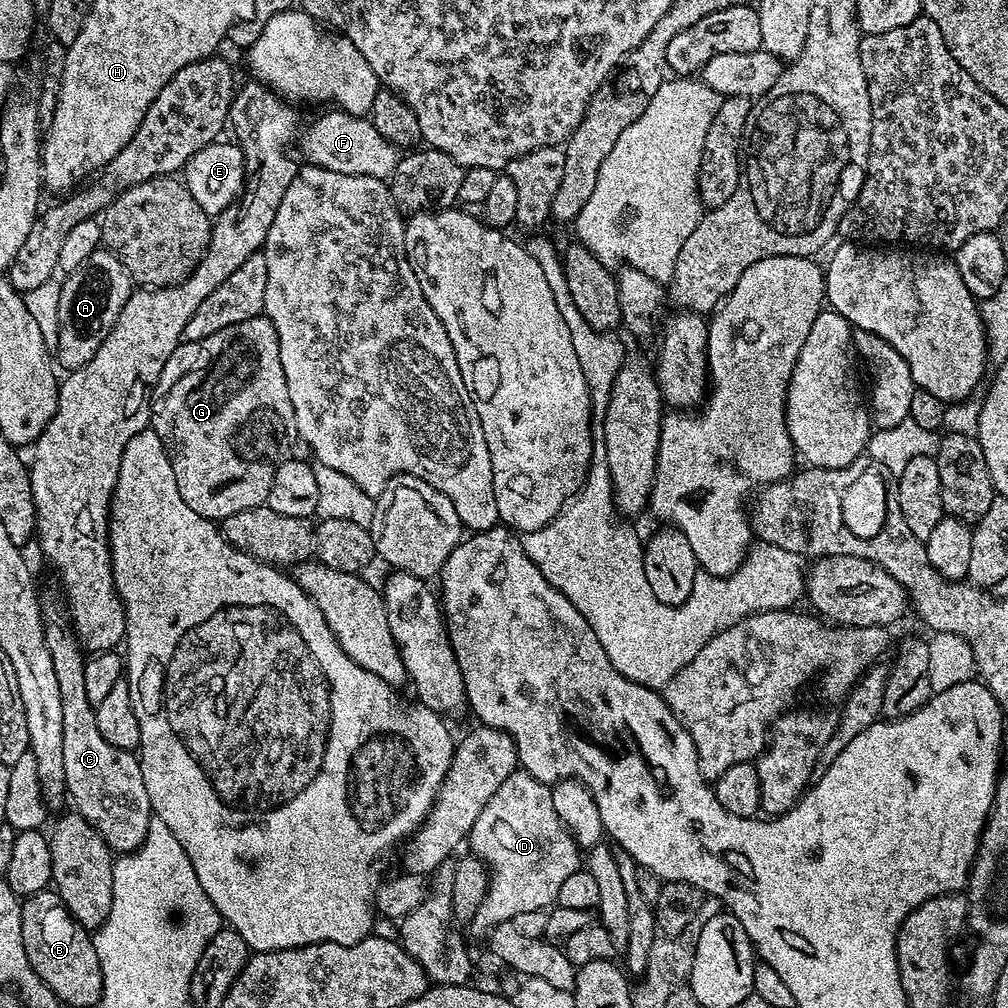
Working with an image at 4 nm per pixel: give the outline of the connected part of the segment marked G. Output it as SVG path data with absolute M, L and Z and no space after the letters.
M261 314L246 322L238 322L229 328L218 330L201 340L188 340L170 354L162 374L158 377L160 384L150 396L150 428L162 438L165 450L168 451L170 466L174 466L174 482L178 482L178 494L182 494L182 502L194 510L194 514L202 514L202 518L213 522L223 522L230 514L238 514L242 510L262 508L267 505L270 494L270 482L274 482L274 474L284 460L289 459L291 447L298 433L294 406L290 402L290 390L286 388L286 374L282 370L282 354L280 353L279 336L272 321Z

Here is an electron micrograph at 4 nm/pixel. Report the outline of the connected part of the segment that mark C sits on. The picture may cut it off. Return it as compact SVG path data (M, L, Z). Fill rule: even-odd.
M45 603L42 608L43 615L46 617L47 623L44 625L44 637L46 638L46 646L50 650L50 658L54 662L54 674L58 677L58 694L62 694L62 762L64 766L64 786L66 789L67 799L73 800L75 811L82 814L82 818L89 820L98 830L98 834L102 834L102 838L116 854L127 854L135 852L140 847L140 843L146 838L148 833L148 823L154 819L154 813L150 806L150 794L146 794L146 786L142 782L142 770L140 769L140 761L135 751L127 748L119 748L118 746L110 746L110 742L106 742L106 738L102 738L102 733L98 730L98 722L96 721L96 709L90 702L90 698L86 698L86 678L84 677L85 655L82 653L79 640L76 639L71 627L67 623L59 624L60 612L54 605Z

